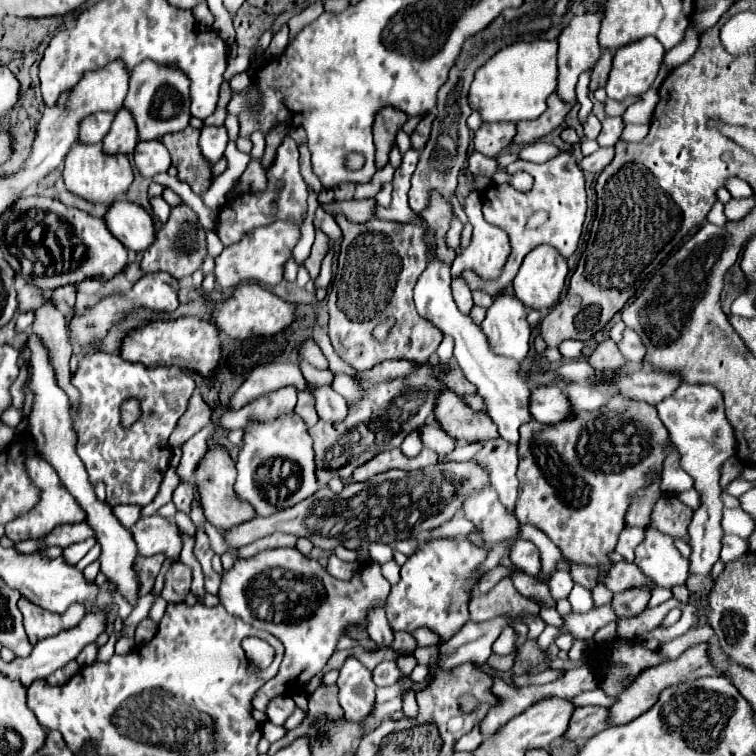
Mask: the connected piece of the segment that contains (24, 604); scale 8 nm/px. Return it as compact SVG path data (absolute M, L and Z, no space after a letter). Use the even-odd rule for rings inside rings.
M24 597L18 601L18 609L24 615L24 629L26 629L26 635L32 645L78 625L82 621L82 617L86 615L84 603L72 603L64 613L52 613L52 611L44 611L44 609L36 607L34 603L26 601Z

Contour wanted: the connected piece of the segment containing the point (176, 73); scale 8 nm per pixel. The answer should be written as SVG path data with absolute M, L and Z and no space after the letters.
M142 61L132 69L130 75L130 89L124 101L124 107L128 107L136 119L138 125L138 137L144 139L158 139L160 135L182 131L188 127L190 121L190 79L184 71L168 65L160 65L156 61Z

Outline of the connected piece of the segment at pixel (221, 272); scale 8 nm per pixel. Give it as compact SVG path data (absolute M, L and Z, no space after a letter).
M276 221L272 225L266 227L256 227L254 231L250 231L248 235L244 235L238 243L224 247L224 251L216 257L216 281L222 285L222 289L228 287L236 287L240 283L262 283L262 285L278 285L280 281L284 281L284 265L286 261L292 259L292 249L296 247L296 243L300 241L300 229L302 223L296 221Z

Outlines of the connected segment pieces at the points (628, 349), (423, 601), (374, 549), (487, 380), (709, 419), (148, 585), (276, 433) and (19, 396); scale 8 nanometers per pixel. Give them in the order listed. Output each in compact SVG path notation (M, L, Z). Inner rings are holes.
M626 329L626 331L624 331L624 339L622 339L622 343L620 343L618 347L620 347L622 355L624 355L630 363L642 363L642 359L644 359L646 353L648 353L648 349L646 349L646 345L642 343L640 335L636 335L636 331L632 331L632 329Z
M430 537L428 541L422 541L418 545L418 549L408 557L408 561L402 565L400 569L400 581L392 587L388 601L386 601L386 617L388 617L388 625L392 631L406 631L412 633L418 627L426 627L432 633L436 633L440 637L440 643L446 643L448 639L452 639L468 621L468 603L472 599L472 593L478 589L478 583L482 581L482 577L488 573L486 569L482 569L480 565L486 561L488 557L488 549L490 545L476 545L470 539L436 539Z
M372 543L370 545L370 559L376 563L386 563L392 559L392 549L390 545L380 545L380 543Z
M440 261L428 263L428 269L420 275L414 287L414 303L424 319L432 321L444 335L450 335L454 339L454 359L458 361L464 375L478 387L488 415L498 425L500 437L508 443L518 443L518 427L532 419L528 413L530 385L520 375L520 363L516 359L494 353L482 327L476 325L468 315L460 313L450 293L450 265L442 265Z
M682 383L676 393L666 397L656 405L658 415L662 423L666 425L670 433L670 441L680 453L680 467L694 479L694 489L700 493L700 507L694 511L692 523L688 527L690 535L690 571L692 579L688 579L690 589L690 601L696 599L698 593L702 593L700 601L700 621L696 625L706 625L704 619L704 607L706 607L706 595L712 587L712 579L708 577L712 565L720 557L720 539L722 539L722 499L720 499L720 465L736 453L736 439L730 423L724 417L724 401L720 391L714 385L688 385Z
M164 555L136 557L136 573L140 575L140 595L146 595L154 589L154 583L156 583L156 577L160 573L164 559L166 559Z
M282 413L274 421L250 421L240 445L236 469L236 493L240 499L252 503L260 517L284 511L314 495L322 487L316 477L312 437L306 423L296 413ZM280 461L282 465L278 469L276 465Z
M20 375L10 387L12 405L20 410L22 409L25 400L25 396L22 390L25 383L25 378L22 375Z

